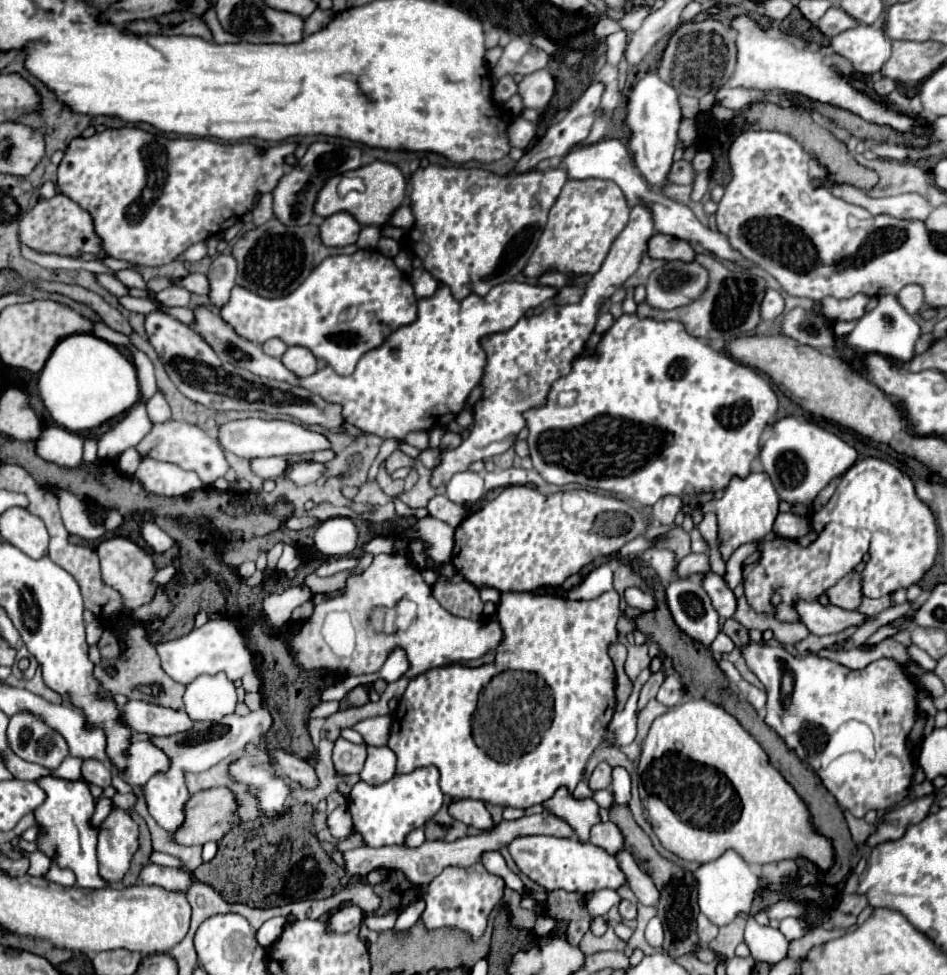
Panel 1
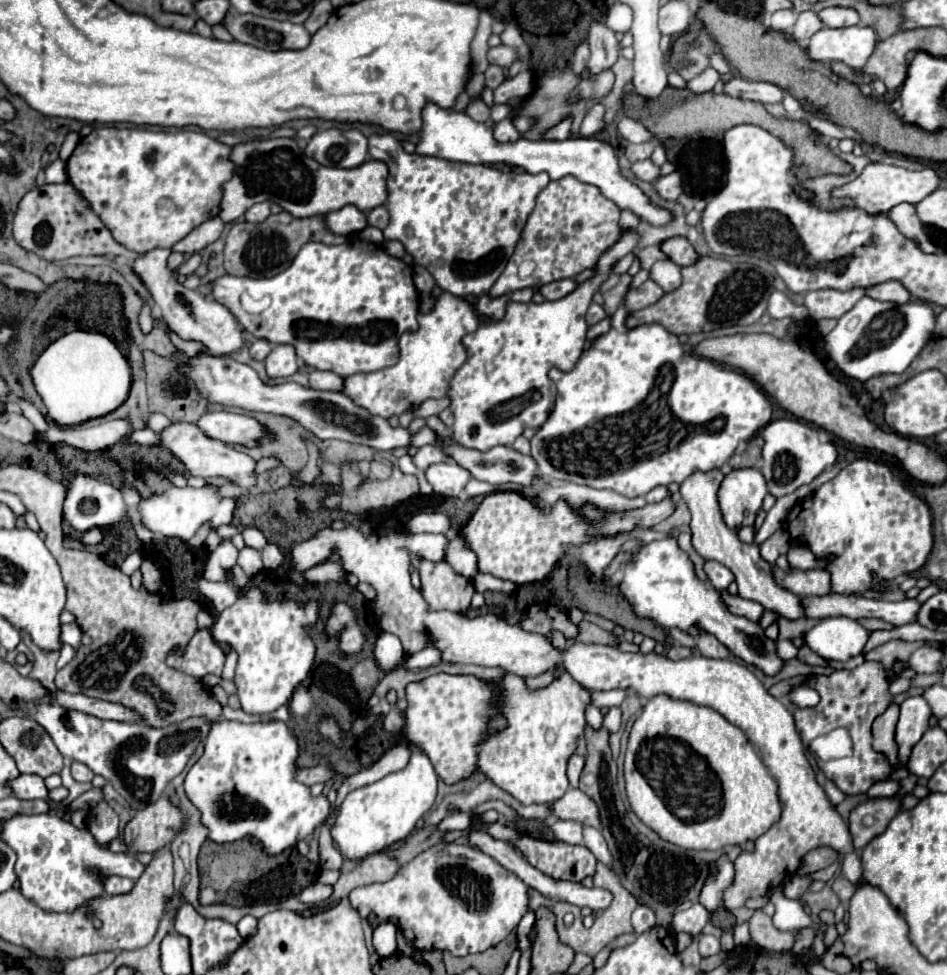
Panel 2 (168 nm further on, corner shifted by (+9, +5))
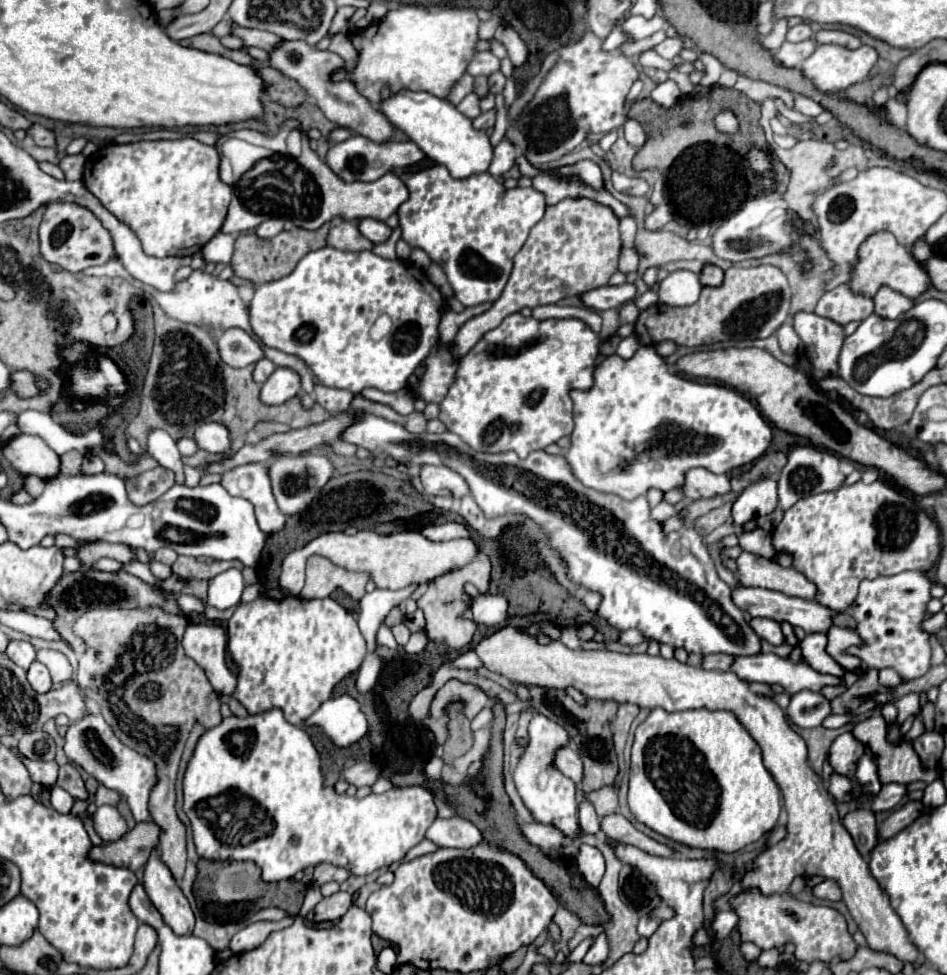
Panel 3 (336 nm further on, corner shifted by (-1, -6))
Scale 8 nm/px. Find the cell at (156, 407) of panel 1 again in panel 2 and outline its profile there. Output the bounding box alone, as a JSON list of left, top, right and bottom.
[148,414,172,432]

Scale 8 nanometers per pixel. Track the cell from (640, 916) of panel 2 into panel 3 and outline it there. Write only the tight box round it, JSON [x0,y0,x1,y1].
[640,917,658,937]

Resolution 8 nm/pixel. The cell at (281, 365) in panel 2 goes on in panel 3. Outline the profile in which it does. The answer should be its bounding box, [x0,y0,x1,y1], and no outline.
[260,367,300,405]

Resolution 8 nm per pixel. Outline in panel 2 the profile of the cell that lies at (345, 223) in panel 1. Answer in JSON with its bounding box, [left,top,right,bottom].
[326,206,368,236]

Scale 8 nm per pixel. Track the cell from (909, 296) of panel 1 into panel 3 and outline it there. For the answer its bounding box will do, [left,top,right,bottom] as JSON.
[874,287,912,319]

